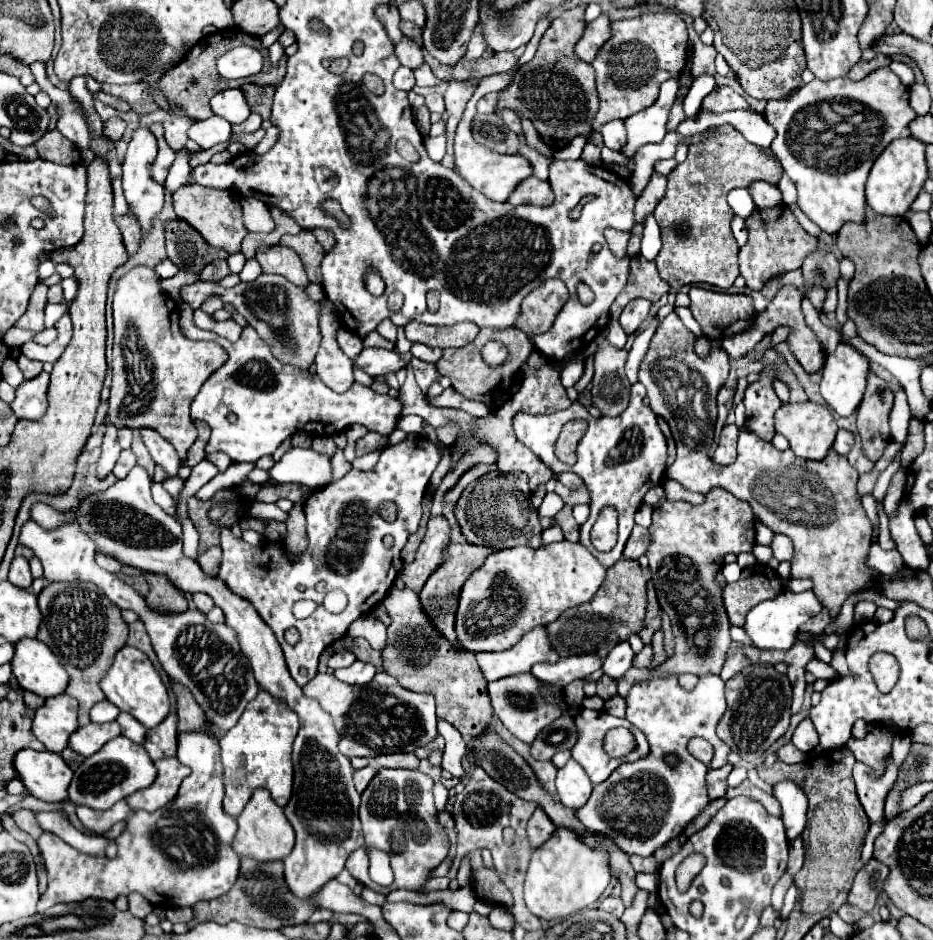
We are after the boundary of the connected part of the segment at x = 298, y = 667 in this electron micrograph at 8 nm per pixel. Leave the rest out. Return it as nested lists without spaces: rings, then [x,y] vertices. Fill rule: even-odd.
[[[415,436],[415,438],[405,438],[399,444],[387,446],[381,452],[379,462],[375,464],[375,468],[361,472],[361,470],[351,470],[343,480],[329,484],[325,488],[315,490],[307,502],[303,504],[305,516],[307,516],[307,534],[309,534],[309,548],[307,552],[299,558],[297,564],[293,564],[285,552],[285,546],[281,542],[269,542],[263,548],[253,548],[247,542],[239,540],[233,536],[233,532],[229,528],[223,528],[221,532],[221,548],[223,548],[223,562],[221,562],[221,570],[219,570],[219,578],[225,580],[225,584],[229,586],[231,592],[235,592],[237,596],[249,600],[255,610],[259,612],[259,616],[265,620],[265,624],[273,630],[273,634],[277,636],[283,656],[285,656],[285,664],[287,670],[291,674],[291,678],[297,682],[297,686],[305,686],[309,680],[313,680],[313,676],[317,674],[317,660],[321,656],[321,652],[331,646],[335,640],[341,640],[347,634],[347,628],[353,620],[357,620],[359,616],[367,614],[373,606],[377,606],[387,592],[391,590],[395,578],[397,578],[397,570],[401,570],[401,548],[405,546],[407,538],[417,532],[419,520],[421,520],[421,500],[425,496],[425,488],[429,484],[429,478],[433,474],[433,470],[437,468],[441,460],[441,448],[435,446],[431,440],[423,438],[423,436]],[[393,500],[399,508],[399,516],[395,522],[385,522],[379,516],[379,504]],[[385,536],[393,536],[393,546],[387,548],[383,544]],[[331,590],[341,590],[347,596],[347,606],[343,612],[339,614],[331,614],[325,610],[323,606],[323,598],[327,592]],[[309,598],[317,604],[315,612],[309,618],[297,620],[293,616],[293,606],[295,602]],[[287,628],[297,628],[299,630],[299,642],[295,646],[287,644],[283,634]]]

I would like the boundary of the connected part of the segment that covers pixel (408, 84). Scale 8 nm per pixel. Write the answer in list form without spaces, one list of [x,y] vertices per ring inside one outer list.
[[[401,66],[401,68],[395,72],[395,76],[393,76],[393,86],[395,86],[397,90],[405,90],[405,92],[413,90],[413,86],[415,86],[415,76],[413,76],[413,72],[411,72],[409,68]]]

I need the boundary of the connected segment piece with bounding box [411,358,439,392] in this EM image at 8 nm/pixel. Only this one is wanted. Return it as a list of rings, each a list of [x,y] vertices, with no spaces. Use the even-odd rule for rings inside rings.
[[[413,358],[411,360],[411,366],[413,366],[413,372],[415,372],[415,380],[417,380],[417,384],[419,384],[419,388],[423,390],[423,392],[427,392],[427,388],[437,380],[437,368],[433,366],[433,364],[425,364],[423,360],[417,360],[417,358]]]

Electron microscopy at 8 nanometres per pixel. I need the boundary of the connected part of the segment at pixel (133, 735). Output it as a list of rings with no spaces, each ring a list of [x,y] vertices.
[[[121,712],[119,716],[117,716],[117,722],[119,722],[119,726],[121,726],[121,734],[123,736],[127,736],[129,740],[133,740],[135,744],[143,744],[143,740],[145,740],[145,734],[147,734],[147,728],[141,724],[141,722],[137,722],[133,716],[129,716],[127,712]]]

